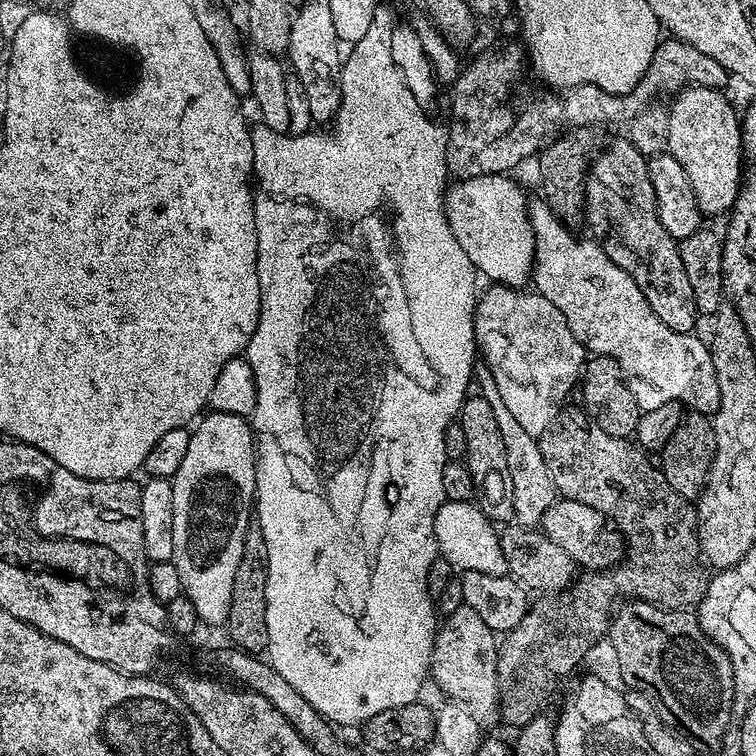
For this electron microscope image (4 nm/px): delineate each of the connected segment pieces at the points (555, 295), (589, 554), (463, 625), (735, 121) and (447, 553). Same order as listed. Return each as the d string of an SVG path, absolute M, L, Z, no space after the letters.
M543 199L531 201L528 217L532 223L532 233L536 236L536 256L532 259L533 269L530 277L535 291L554 302L558 310L562 310L574 338L582 342L585 350L595 355L614 358L631 394L637 400L637 406L641 410L647 410L678 400L689 409L715 414L720 399L711 347L705 341L703 344L696 334L670 330L670 326L666 326L666 322L662 322L662 318L658 318L654 310L650 310L650 302L646 302L634 278L630 278L630 274L626 274L622 266L614 266L614 262L606 258L595 239L579 240L572 233L575 231L565 224Z
M557 498L546 510L542 531L549 536L576 564L584 570L607 570L620 563L626 555L626 540L606 519L605 513L594 510L582 502Z
M461 604L458 610L447 613L436 629L436 639L432 641L431 683L436 683L445 692L449 701L466 706L474 722L481 730L488 730L501 723L500 686L498 684L498 636L482 622L475 610Z
M686 87L675 93L673 100L676 101L668 108L670 138L667 151L671 152L674 158L678 158L682 170L686 170L686 178L690 178L690 186L694 186L694 198L698 198L698 206L705 217L723 217L731 213L742 183L742 120L738 112L736 116L731 102L724 94L715 88Z
M447 500L436 511L434 535L437 553L458 572L478 572L494 577L507 575L508 563L502 554L499 533L493 521L473 501Z

